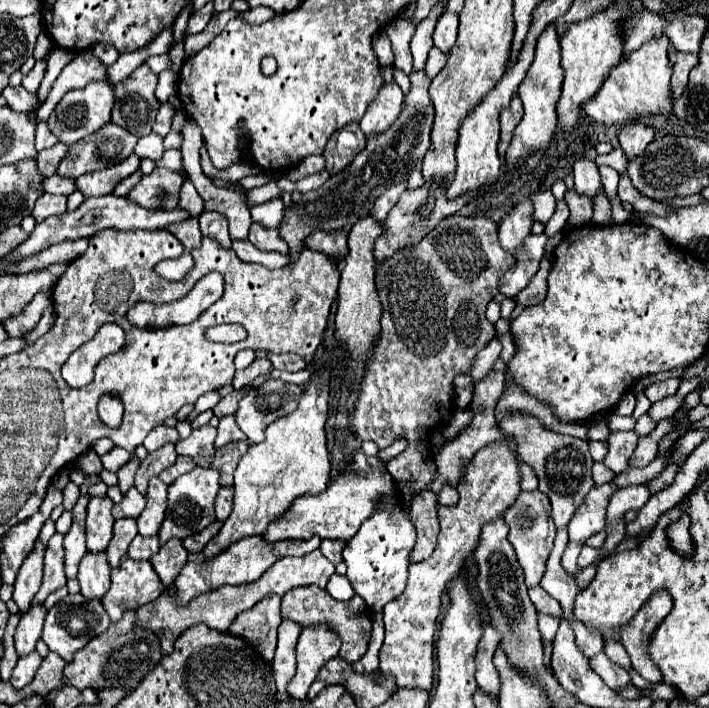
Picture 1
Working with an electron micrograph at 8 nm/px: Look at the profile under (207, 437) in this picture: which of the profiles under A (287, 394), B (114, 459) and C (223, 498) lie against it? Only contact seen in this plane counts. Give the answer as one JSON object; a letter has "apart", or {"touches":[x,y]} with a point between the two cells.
{"A":"apart","B":"apart","C":"apart"}

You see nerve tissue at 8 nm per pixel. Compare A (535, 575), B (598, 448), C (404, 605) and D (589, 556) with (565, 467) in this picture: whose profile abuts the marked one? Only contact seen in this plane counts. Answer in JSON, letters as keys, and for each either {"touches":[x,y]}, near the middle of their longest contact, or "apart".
{"A":{"touches":[550,506]},"B":{"touches":[589,450]},"C":{"touches":[517,448]},"D":"apart"}

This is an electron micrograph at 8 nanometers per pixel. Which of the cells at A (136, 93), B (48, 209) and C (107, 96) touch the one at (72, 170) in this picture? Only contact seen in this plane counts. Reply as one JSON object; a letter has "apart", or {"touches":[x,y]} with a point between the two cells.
{"A":{"touches":[125,129]},"B":"apart","C":{"touches":[89,134]}}

